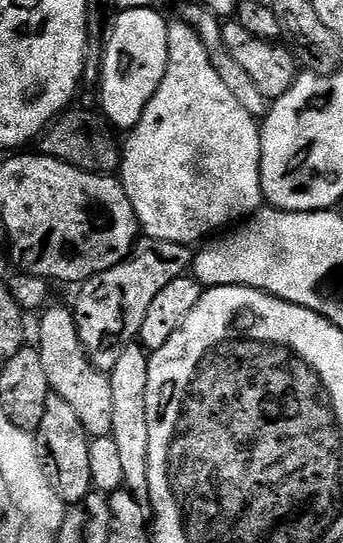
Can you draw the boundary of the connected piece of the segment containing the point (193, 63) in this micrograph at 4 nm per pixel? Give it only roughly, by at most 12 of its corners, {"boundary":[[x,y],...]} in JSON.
{"boundary":[[191,24],[121,149],[150,240],[264,204],[261,125]]}

